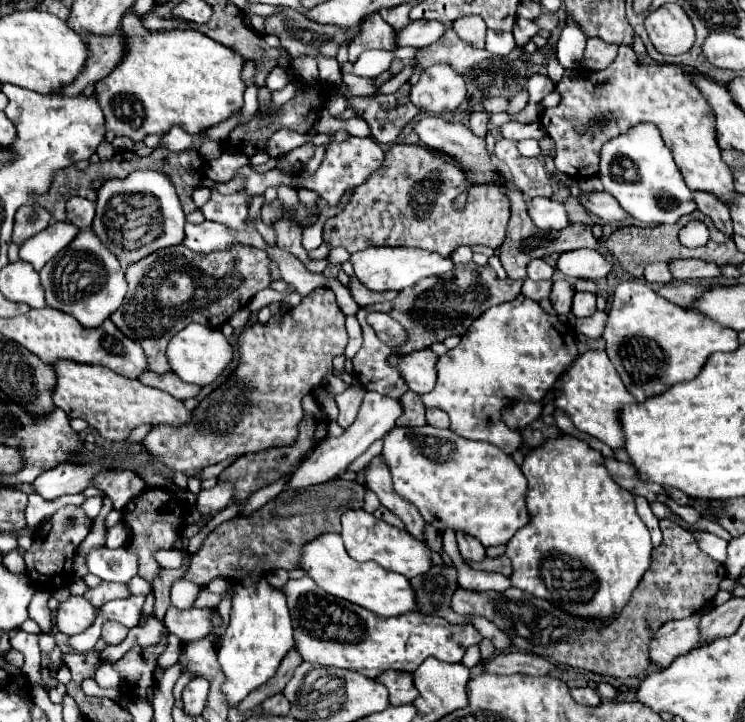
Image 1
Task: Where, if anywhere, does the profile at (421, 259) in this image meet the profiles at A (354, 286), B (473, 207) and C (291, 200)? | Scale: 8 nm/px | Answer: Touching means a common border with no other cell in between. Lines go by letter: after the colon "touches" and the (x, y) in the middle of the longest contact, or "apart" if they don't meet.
A: touches (372, 289)
B: touches (404, 246)
C: apart

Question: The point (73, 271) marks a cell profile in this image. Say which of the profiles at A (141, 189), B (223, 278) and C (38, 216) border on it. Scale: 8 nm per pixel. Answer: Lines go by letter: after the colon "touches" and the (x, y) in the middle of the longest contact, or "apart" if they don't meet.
A: touches (103, 244)
B: touches (125, 294)
C: apart

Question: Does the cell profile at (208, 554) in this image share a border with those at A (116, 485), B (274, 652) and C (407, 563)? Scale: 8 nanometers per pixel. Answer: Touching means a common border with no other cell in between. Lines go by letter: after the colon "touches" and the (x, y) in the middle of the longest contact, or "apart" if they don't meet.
A: apart
B: touches (247, 576)
C: touches (343, 513)

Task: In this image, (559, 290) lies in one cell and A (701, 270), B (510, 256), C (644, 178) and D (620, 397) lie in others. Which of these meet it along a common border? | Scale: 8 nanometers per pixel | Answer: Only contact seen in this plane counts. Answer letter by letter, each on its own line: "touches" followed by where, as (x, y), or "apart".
A: apart
B: apart
C: apart
D: apart

